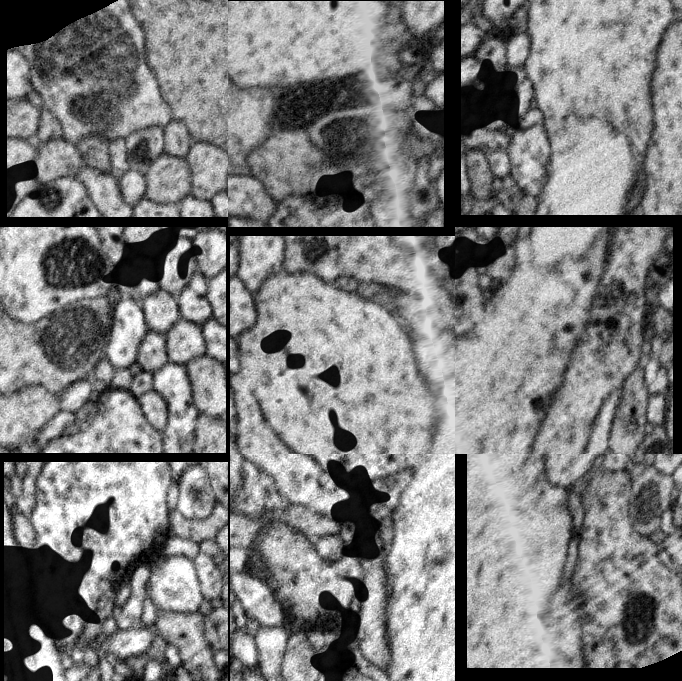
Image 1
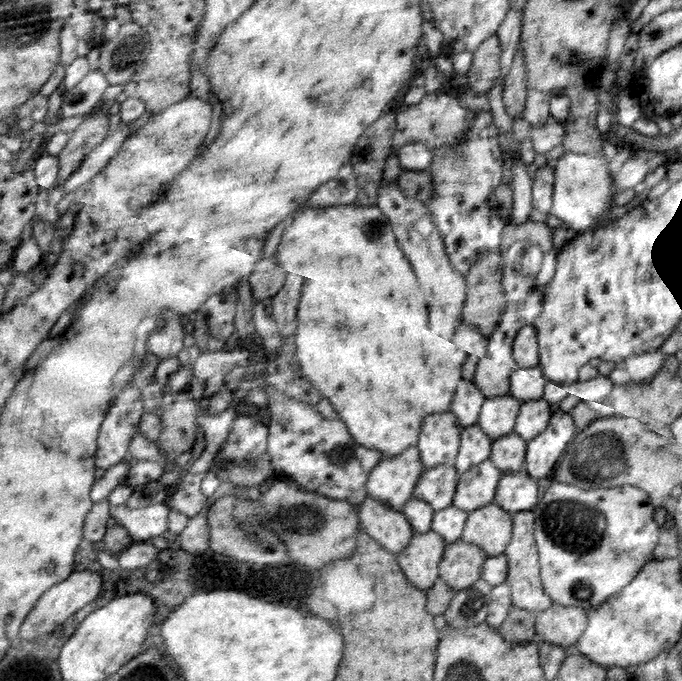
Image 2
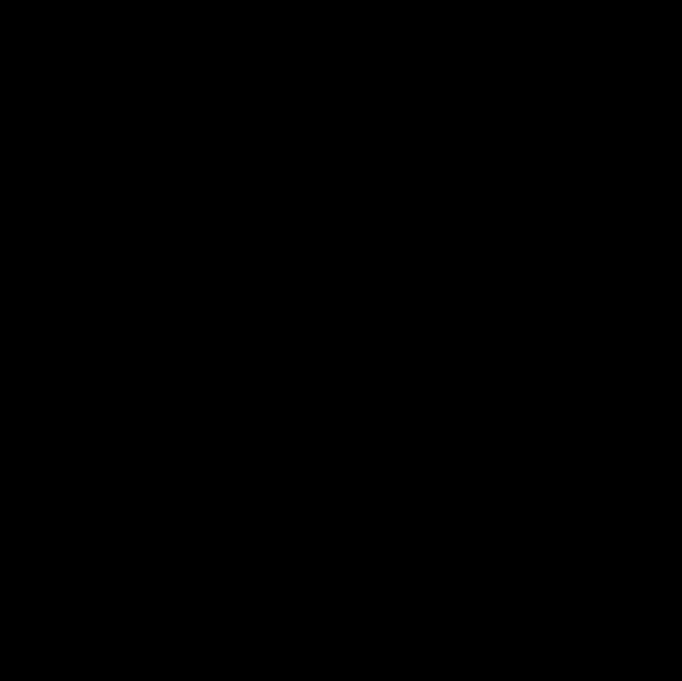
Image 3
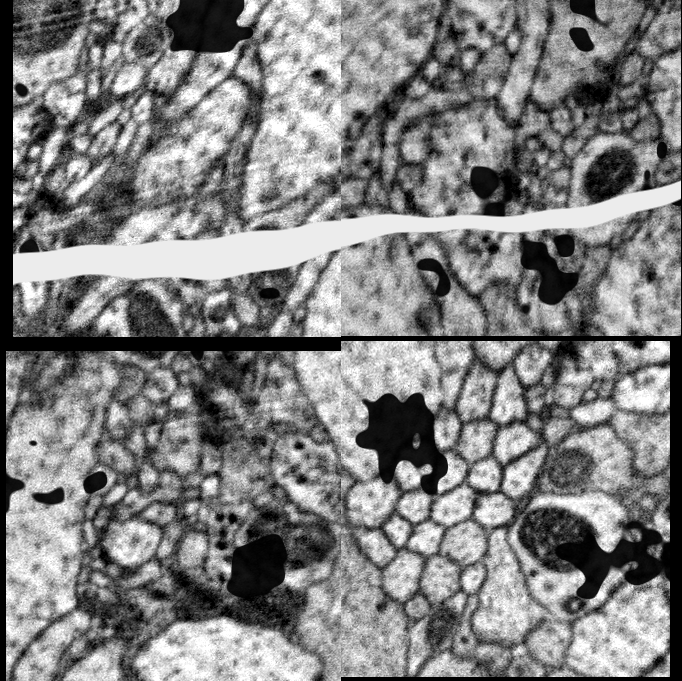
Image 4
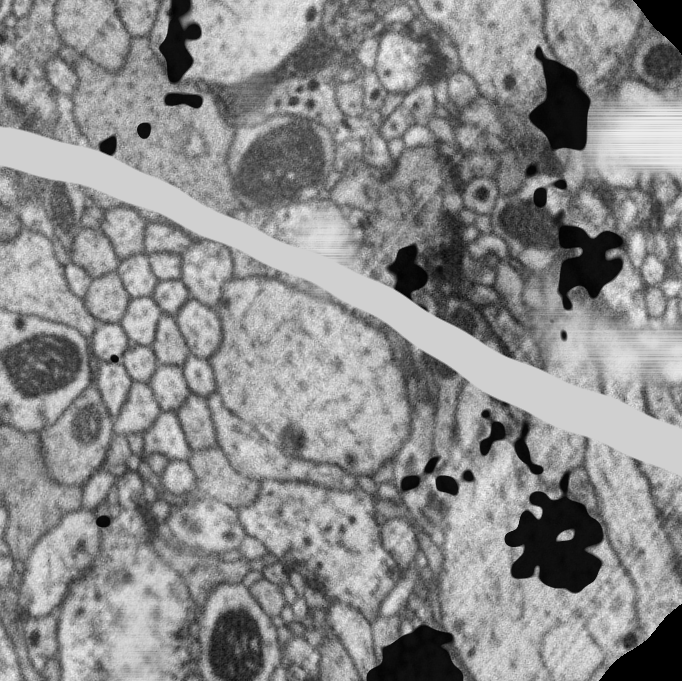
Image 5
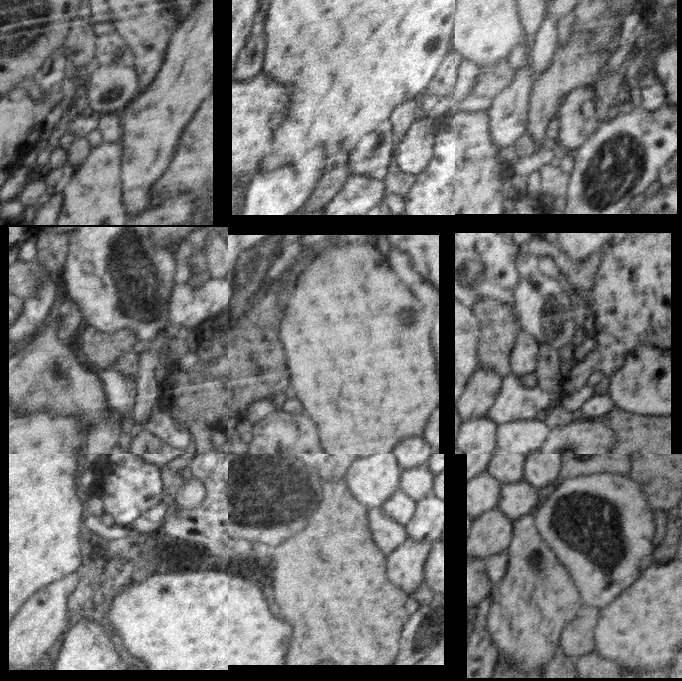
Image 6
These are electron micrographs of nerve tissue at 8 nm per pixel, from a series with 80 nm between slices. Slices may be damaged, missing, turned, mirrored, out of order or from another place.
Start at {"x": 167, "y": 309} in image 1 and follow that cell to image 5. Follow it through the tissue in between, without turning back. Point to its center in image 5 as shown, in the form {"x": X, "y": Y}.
{"x": 138, "y": 363}

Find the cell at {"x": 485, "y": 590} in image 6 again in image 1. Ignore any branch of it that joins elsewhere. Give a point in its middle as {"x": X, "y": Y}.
{"x": 166, "y": 180}

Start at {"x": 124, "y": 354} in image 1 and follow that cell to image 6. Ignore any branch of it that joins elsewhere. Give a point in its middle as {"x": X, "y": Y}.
{"x": 542, "y": 468}

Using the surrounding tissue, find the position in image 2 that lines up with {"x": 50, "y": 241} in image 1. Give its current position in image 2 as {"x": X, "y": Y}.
{"x": 583, "y": 554}

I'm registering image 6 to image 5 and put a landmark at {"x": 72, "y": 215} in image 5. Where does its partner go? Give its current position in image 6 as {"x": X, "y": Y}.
{"x": 432, "y": 605}

